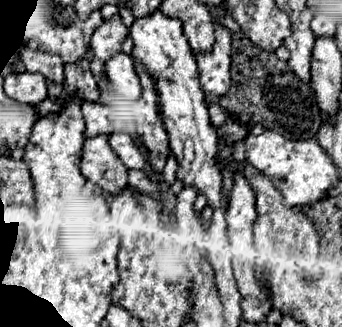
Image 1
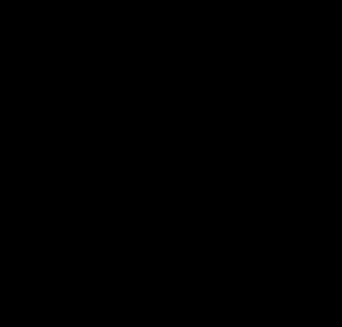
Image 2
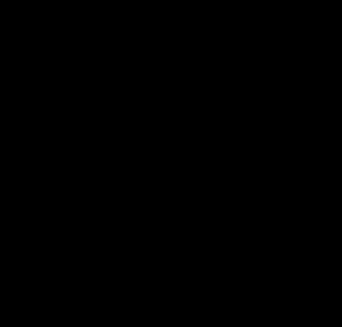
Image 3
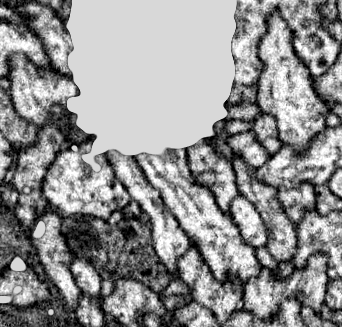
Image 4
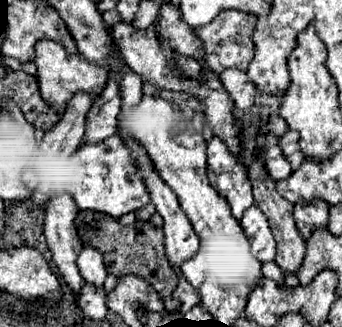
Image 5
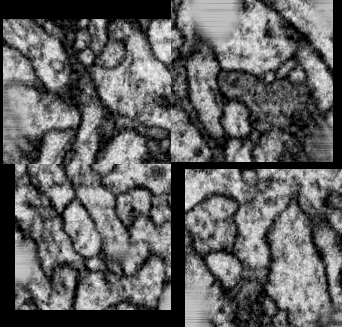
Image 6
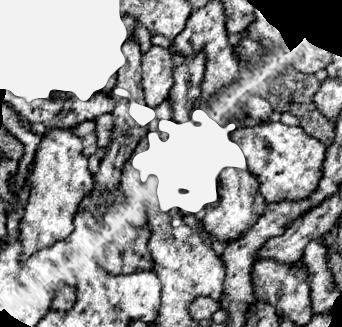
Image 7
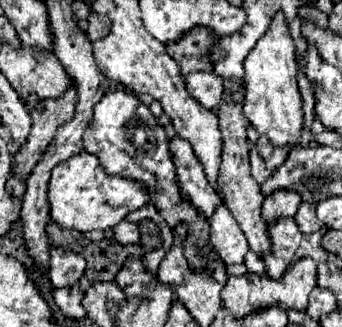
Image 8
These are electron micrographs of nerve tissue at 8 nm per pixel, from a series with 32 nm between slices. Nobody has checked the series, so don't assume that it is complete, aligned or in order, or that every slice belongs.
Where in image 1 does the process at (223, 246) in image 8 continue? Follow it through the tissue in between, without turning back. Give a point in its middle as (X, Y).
(119, 70)

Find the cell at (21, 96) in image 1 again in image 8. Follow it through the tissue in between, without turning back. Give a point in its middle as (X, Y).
(341, 212)

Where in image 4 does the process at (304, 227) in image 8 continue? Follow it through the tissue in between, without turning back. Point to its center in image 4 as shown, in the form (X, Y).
(328, 203)

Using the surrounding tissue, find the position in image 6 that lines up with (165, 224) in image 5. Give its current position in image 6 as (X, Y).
(307, 78)

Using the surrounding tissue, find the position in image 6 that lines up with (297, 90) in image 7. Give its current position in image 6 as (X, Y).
(269, 109)

